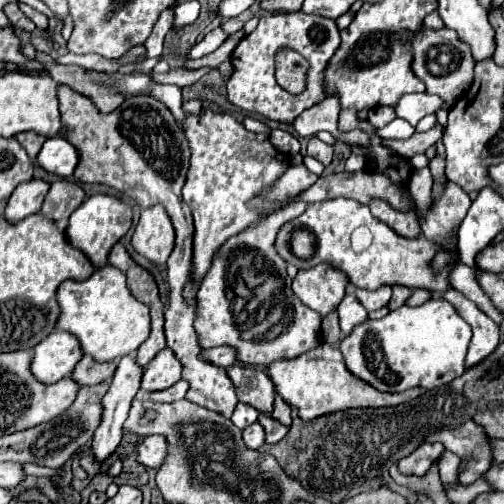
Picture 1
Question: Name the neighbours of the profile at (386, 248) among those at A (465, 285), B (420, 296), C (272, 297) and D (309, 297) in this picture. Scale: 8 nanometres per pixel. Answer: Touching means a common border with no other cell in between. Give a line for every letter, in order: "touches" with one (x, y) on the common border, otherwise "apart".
A: touches (447, 277)
B: touches (424, 289)
C: touches (277, 234)
D: touches (331, 265)

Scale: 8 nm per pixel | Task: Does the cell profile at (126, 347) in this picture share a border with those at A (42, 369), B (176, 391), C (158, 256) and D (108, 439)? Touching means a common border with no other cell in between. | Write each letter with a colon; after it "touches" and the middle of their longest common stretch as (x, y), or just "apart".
A: touches (74, 336)
B: apart
C: apart
D: touches (124, 355)

